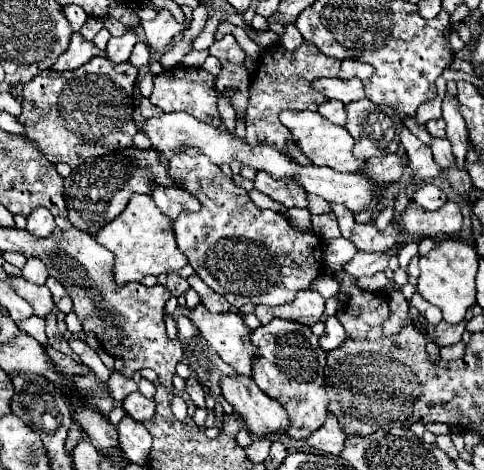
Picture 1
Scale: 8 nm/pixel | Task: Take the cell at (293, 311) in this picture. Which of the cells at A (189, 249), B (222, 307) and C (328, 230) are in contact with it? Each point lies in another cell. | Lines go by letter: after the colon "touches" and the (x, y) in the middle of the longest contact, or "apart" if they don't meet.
A: touches (283, 303)
B: apart
C: apart

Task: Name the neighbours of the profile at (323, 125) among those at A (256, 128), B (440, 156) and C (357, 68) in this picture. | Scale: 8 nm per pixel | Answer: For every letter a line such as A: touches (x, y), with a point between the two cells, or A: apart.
A: touches (285, 125)
B: apart
C: apart

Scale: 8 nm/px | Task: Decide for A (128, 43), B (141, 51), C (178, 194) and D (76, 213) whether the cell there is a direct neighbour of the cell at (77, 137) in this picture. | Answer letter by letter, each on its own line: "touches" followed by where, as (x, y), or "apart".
A: touches (115, 62)
B: touches (133, 64)
C: apart
D: touches (102, 155)

